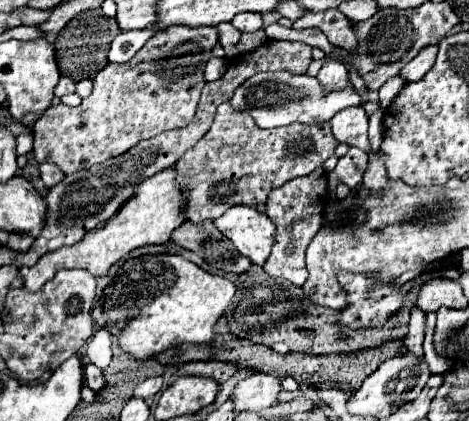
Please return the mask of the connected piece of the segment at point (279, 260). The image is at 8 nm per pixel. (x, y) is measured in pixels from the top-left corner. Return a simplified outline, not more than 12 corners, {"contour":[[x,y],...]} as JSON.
{"contour":[[324,168],[274,188],[264,272],[296,286],[328,202]]}

